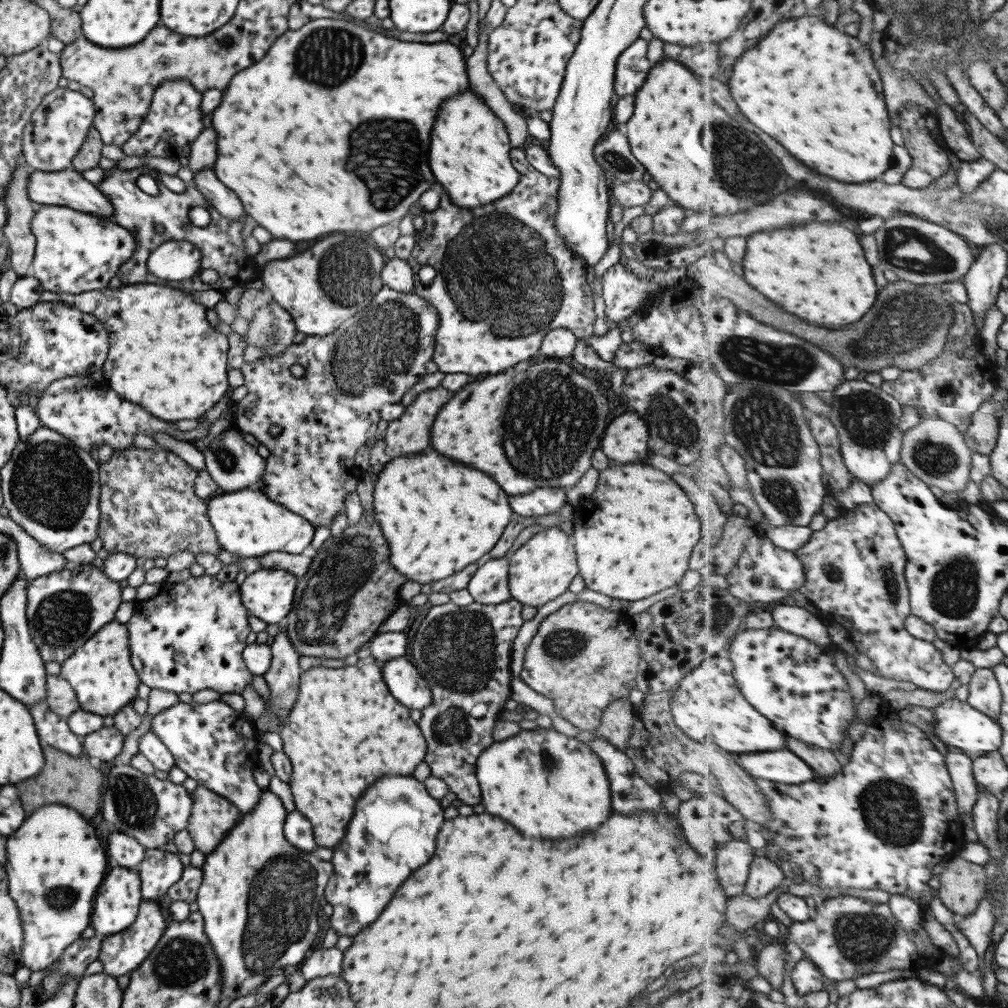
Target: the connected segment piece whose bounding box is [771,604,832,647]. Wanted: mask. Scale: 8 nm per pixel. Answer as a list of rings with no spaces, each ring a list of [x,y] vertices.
[[[795,604],[777,606],[771,614],[777,628],[814,641],[819,646],[832,647],[827,626],[819,615],[813,616],[809,610]]]

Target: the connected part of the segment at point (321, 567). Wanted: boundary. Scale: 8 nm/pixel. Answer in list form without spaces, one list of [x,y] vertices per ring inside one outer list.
[[[363,511],[358,522],[347,524],[336,536],[329,535],[310,555],[310,567],[302,577],[297,578],[292,608],[282,625],[291,646],[299,655],[352,660],[358,648],[369,642],[379,632],[379,625],[402,604],[398,590],[407,578],[391,568],[388,544],[381,536],[381,530],[373,516],[373,512]]]

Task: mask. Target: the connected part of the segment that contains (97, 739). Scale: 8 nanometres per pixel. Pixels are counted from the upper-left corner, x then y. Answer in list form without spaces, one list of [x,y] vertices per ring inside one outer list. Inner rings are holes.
[[[101,727],[81,738],[82,750],[87,756],[98,758],[101,762],[112,761],[121,752],[124,736],[119,729]]]

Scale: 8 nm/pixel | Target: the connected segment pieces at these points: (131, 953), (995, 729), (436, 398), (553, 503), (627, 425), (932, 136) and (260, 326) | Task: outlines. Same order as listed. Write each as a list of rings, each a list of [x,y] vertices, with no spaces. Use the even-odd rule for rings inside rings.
[[[143,900],[138,906],[138,911],[133,923],[121,932],[113,936],[105,936],[99,948],[99,956],[96,960],[101,962],[102,972],[112,977],[123,976],[126,972],[134,971],[138,968],[141,961],[149,956],[149,952],[155,948],[155,944],[161,938],[165,925],[162,909],[155,901]]]
[[[952,698],[932,710],[935,714],[936,723],[931,730],[945,745],[961,749],[972,759],[998,751],[1002,747],[1003,729],[1000,722],[987,713],[973,708],[967,701],[960,702]]]
[[[437,386],[433,390],[425,390],[421,394],[417,394],[413,398],[411,404],[404,407],[404,412],[397,420],[392,420],[387,423],[385,434],[380,441],[372,442],[372,450],[369,458],[369,472],[378,474],[383,469],[383,466],[399,456],[407,456],[407,454],[419,454],[423,448],[429,446],[429,430],[433,424],[435,414],[439,412],[439,408],[451,398],[453,394],[447,392],[445,388]]]
[[[561,487],[535,488],[529,494],[521,496],[509,496],[509,506],[519,516],[543,516],[557,512],[569,499],[566,496],[567,489]]]
[[[629,410],[629,414],[617,416],[601,438],[601,452],[617,462],[633,462],[647,456],[649,438],[645,422]]]
[[[906,102],[899,108],[900,131],[903,136],[904,146],[907,148],[912,163],[906,171],[901,182],[909,188],[928,188],[939,176],[943,176],[952,166],[952,150],[947,146],[937,113],[925,106],[913,102]]]
[[[275,301],[254,310],[245,332],[245,343],[263,349],[263,359],[281,357],[296,334],[291,315]]]

